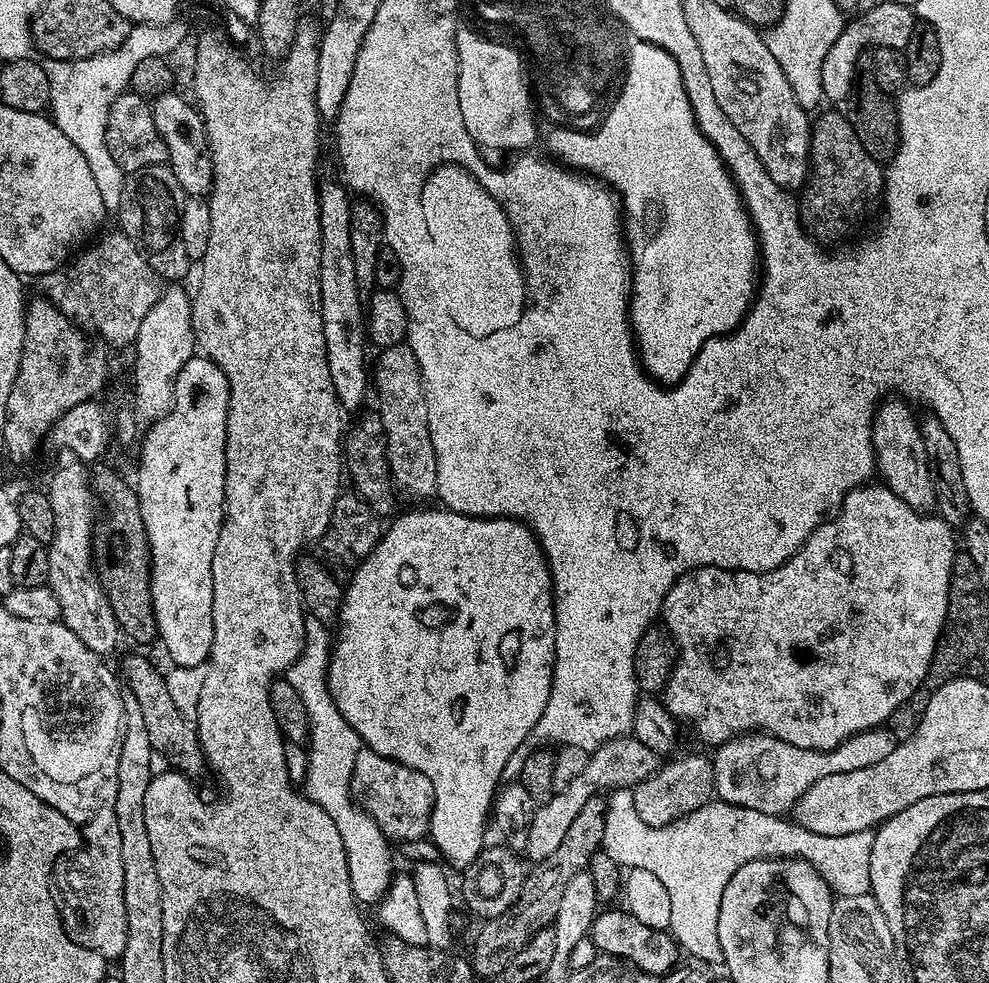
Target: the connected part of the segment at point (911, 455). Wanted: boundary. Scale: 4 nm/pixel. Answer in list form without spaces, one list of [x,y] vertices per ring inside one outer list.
[[[885,399],[872,418],[872,449],[876,455],[876,472],[884,487],[898,494],[902,502],[917,510],[931,509],[936,503],[936,491],[932,470],[928,467],[926,446],[922,442],[920,420],[908,409],[911,407],[903,399],[892,399]]]

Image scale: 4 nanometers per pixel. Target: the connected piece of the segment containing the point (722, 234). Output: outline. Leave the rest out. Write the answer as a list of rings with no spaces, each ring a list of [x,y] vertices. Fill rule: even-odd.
[[[636,48],[636,52],[632,52],[632,72],[628,72],[628,88],[624,88],[624,96],[620,96],[620,104],[616,104],[616,112],[612,112],[612,120],[608,120],[608,128],[604,128],[604,132],[600,132],[600,136],[595,138],[585,136],[582,132],[565,131],[561,147],[569,169],[583,169],[585,173],[599,178],[605,185],[615,189],[619,203],[622,205],[622,220],[626,225],[627,235],[640,236],[636,240],[636,252],[642,259],[652,260],[652,268],[638,268],[638,266],[632,268],[630,323],[634,329],[634,336],[642,342],[642,358],[647,375],[664,386],[675,386],[683,380],[684,375],[690,370],[692,359],[706,341],[735,329],[736,325],[747,316],[754,293],[758,288],[758,241],[752,219],[748,217],[740,192],[736,189],[731,174],[720,161],[715,146],[700,133],[692,111],[688,109],[688,104],[684,104],[684,92],[680,92],[680,76],[676,76],[676,64],[672,64],[672,61],[674,58],[671,54],[664,56],[664,52],[656,52],[656,48]],[[647,232],[652,232],[652,240],[644,237]]]

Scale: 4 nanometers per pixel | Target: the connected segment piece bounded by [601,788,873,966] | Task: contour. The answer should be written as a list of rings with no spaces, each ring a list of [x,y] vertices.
[[[617,788],[607,799],[606,825],[603,831],[601,851],[612,858],[621,868],[648,870],[662,881],[670,897],[670,935],[689,957],[701,959],[716,966],[724,959],[718,942],[718,911],[721,898],[730,878],[746,864],[765,858],[795,858],[805,860],[818,870],[818,874],[829,884],[836,896],[866,896],[872,891],[870,882],[870,850],[873,833],[823,836],[801,828],[783,817],[769,817],[749,807],[735,807],[721,800],[711,800],[682,819],[666,826],[647,826],[634,810],[632,788]]]

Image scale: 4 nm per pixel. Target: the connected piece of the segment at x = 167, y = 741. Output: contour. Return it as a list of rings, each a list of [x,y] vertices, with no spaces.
[[[144,656],[130,657],[124,668],[128,671],[127,691],[142,710],[142,722],[146,722],[146,734],[150,734],[153,752],[164,755],[175,771],[183,772],[189,778],[196,778],[206,768],[204,746],[200,743],[200,733],[196,731],[193,721],[182,715],[178,706],[174,706],[174,698],[170,698],[170,690],[166,690],[164,672],[156,669]]]

